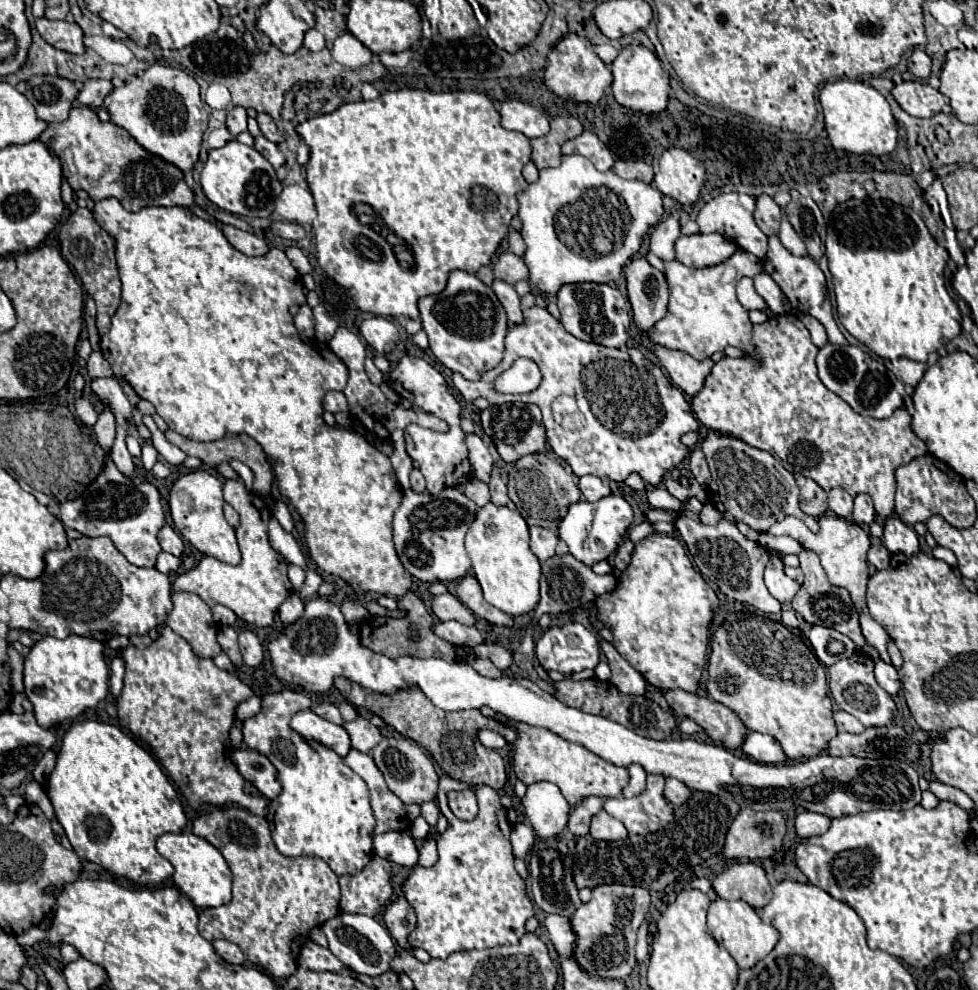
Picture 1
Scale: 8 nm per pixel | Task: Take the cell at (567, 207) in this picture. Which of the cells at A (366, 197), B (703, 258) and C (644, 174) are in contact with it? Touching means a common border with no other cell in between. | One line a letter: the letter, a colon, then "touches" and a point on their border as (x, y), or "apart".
A: touches (517, 199)
B: apart
C: touches (630, 179)

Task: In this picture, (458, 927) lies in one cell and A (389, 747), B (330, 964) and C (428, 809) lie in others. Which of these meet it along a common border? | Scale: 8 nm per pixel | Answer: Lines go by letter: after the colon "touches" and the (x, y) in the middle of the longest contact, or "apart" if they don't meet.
A: touches (437, 786)
B: apart
C: touches (438, 806)

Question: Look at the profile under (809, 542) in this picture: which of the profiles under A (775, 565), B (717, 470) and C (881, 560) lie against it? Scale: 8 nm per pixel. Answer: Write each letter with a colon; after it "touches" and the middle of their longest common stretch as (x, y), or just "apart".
A: apart
B: touches (807, 526)
C: touches (866, 555)

